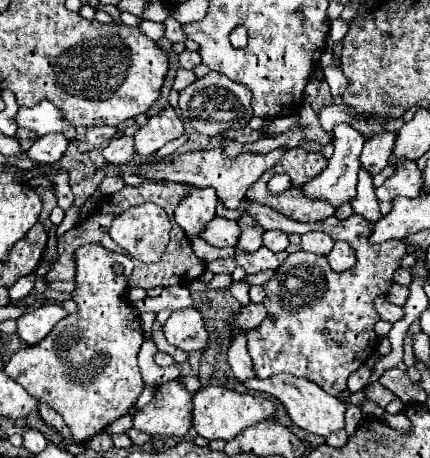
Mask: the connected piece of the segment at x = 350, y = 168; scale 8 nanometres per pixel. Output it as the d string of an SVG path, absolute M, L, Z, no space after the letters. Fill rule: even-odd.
M347 123L335 125L333 131L335 131L335 137L333 137L335 153L333 153L333 157L329 159L327 167L317 177L313 177L309 183L301 185L301 191L303 191L305 197L309 197L313 201L325 201L325 203L329 203L329 205L333 205L337 209L343 203L351 203L353 197L357 195L355 187L357 187L357 175L359 175L359 169L361 169L359 155L361 155L361 149L365 145L365 139L363 139L363 135L359 131L355 131Z

